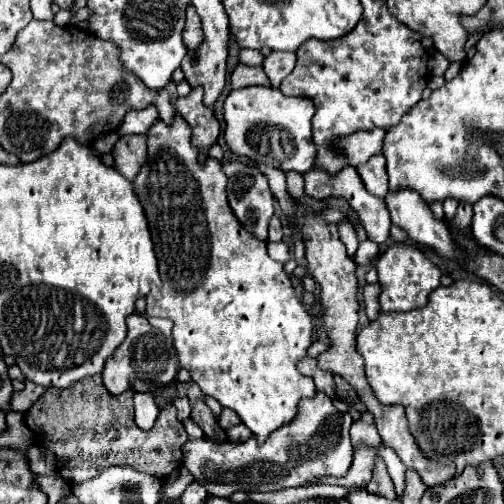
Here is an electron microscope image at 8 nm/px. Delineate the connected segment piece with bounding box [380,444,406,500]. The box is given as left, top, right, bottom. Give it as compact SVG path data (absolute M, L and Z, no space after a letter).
M382 444L382 458L386 462L386 468L394 480L394 488L396 488L396 500L402 500L402 494L404 494L404 476L406 476L406 468L402 464L402 460L394 454L392 448L384 446Z

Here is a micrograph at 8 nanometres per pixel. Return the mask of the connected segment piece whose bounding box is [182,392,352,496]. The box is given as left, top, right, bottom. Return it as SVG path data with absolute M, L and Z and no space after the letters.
M316 392L314 398L300 402L300 414L290 424L272 432L266 442L250 438L248 442L214 442L206 436L192 438L182 446L184 466L200 482L208 494L232 496L234 492L276 492L288 486L306 486L320 478L338 478L352 464L348 412L342 412L334 402Z

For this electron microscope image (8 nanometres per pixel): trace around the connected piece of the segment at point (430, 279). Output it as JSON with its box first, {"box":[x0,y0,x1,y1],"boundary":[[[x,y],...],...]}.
{"box":[376,244,440,312],"boundary":[[[392,244],[390,248],[386,248],[376,264],[376,272],[378,272],[378,282],[382,286],[380,292],[380,312],[410,312],[416,308],[422,308],[428,304],[428,296],[432,294],[432,290],[436,290],[440,286],[440,268],[424,256],[424,252],[414,246],[414,244]]]}

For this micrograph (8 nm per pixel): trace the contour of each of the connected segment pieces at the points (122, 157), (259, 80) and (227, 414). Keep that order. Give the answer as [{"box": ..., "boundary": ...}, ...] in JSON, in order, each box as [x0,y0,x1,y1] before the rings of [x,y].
[{"box":[112,134,144,180],"boundary":[[[144,134],[122,136],[116,142],[112,154],[116,158],[116,170],[128,180],[132,180],[132,176],[140,172],[140,164],[144,164]]]},{"box":[232,64,270,88],"boundary":[[[238,64],[238,68],[232,74],[232,88],[246,88],[246,86],[270,86],[270,80],[266,76],[266,72],[262,70],[262,66],[246,66],[246,64]]]},{"box":[218,408,240,428],"boundary":[[[222,408],[222,414],[220,414],[220,418],[218,418],[218,422],[220,422],[220,426],[222,428],[232,428],[232,426],[236,426],[236,424],[240,424],[240,418],[236,416],[236,412],[232,412],[232,410],[228,410],[228,408]]]}]

